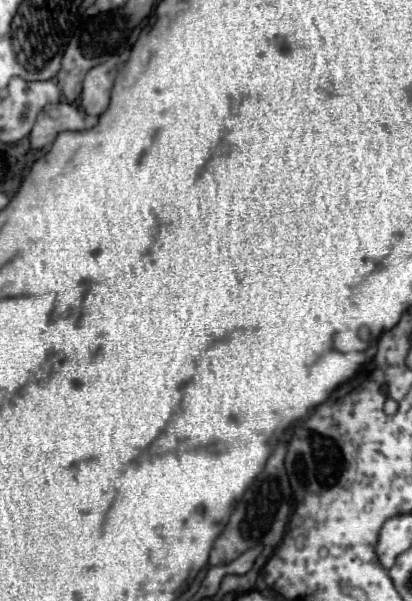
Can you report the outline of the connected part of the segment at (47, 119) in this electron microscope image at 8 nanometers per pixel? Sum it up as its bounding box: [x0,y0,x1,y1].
[30,102,84,148]

